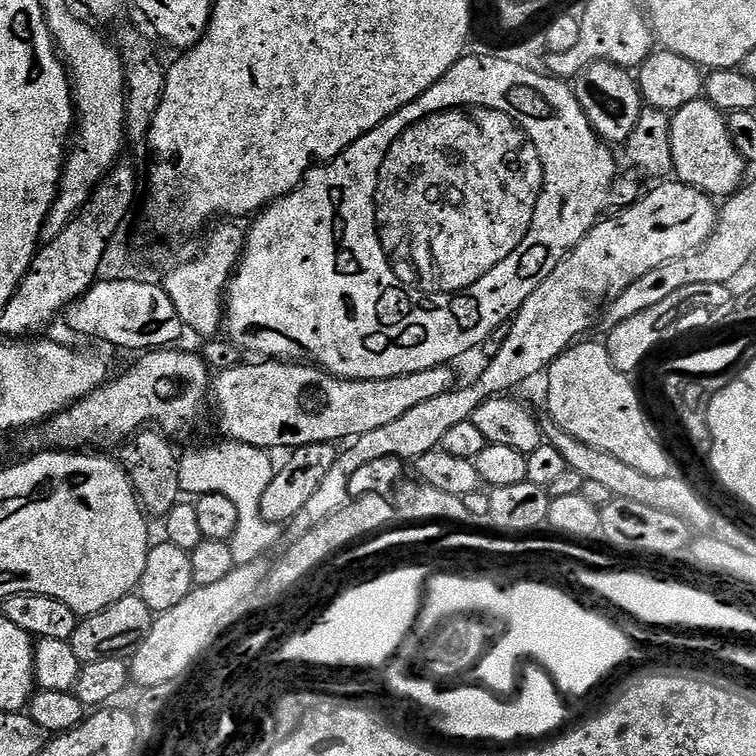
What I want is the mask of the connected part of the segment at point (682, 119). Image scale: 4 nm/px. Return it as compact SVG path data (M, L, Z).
M701 98L686 102L686 106L671 113L671 118L670 146L675 179L713 198L733 195L745 183L746 165L742 154L738 154L738 146L734 146L730 138L725 113L718 111L709 100Z

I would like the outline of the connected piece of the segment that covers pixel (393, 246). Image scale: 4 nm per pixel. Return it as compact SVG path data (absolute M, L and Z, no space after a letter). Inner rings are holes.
M463 104L450 110L438 110L438 114L430 114L421 120L412 120L412 124L404 124L404 128L400 128L400 132L392 136L388 148L384 148L384 156L380 156L380 168L376 168L376 188L372 188L372 228L382 242L380 256L386 256L388 268L400 288L405 288L418 297L424 296L424 300L443 298L451 302L462 298L472 287L479 286L479 278L487 276L499 263L506 262L506 258L510 258L510 254L514 254L514 250L522 246L522 238L526 238L530 230L540 191L543 189L542 158L538 158L534 142L530 142L528 135L520 129L514 118L510 118L510 114L502 114L502 110L486 106Z

